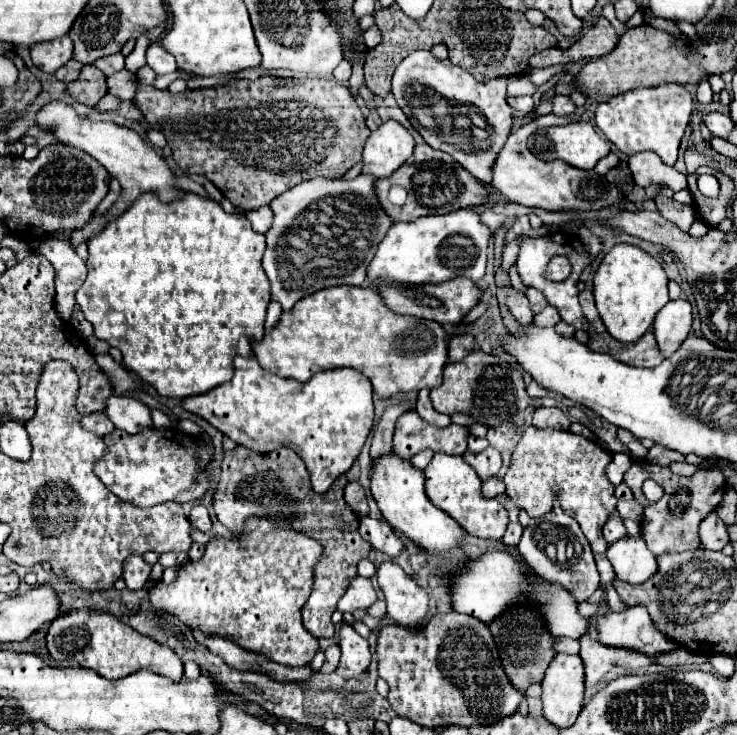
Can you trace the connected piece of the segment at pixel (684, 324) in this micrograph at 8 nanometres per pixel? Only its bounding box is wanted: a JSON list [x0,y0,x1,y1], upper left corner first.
[652,298,692,358]

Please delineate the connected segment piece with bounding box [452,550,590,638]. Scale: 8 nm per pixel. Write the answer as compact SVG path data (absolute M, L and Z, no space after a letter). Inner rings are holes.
M488 552L480 560L472 560L468 568L464 568L452 582L452 602L454 610L462 614L470 614L484 624L492 622L496 616L500 616L508 606L516 602L532 600L540 606L540 612L546 620L548 630L552 636L568 636L568 638L580 638L588 624L590 618L582 618L578 614L578 604L576 600L560 586L542 578L532 578L526 576L524 566L518 564L510 554L506 552Z

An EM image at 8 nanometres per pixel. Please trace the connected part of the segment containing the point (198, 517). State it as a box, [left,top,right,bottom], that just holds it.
[190,506,212,532]

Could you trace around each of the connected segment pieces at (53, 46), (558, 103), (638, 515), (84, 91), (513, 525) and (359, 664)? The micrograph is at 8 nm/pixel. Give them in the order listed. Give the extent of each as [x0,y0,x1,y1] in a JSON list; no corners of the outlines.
[[30,36,72,74],[552,96,576,116],[618,500,642,522],[68,66,106,106],[502,522,522,546],[336,622,370,678]]

